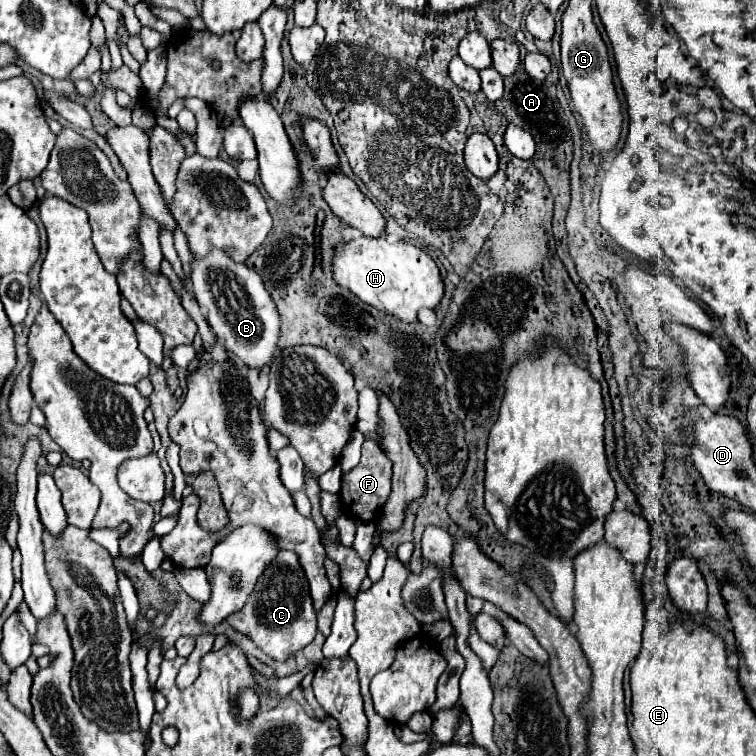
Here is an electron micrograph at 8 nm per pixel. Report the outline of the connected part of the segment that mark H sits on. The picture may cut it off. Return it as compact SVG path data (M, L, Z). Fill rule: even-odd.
M358 237L336 249L334 257L334 279L340 287L350 289L364 303L378 311L384 311L404 323L418 321L418 309L438 309L444 297L444 281L434 259L406 243L388 243L386 239Z

